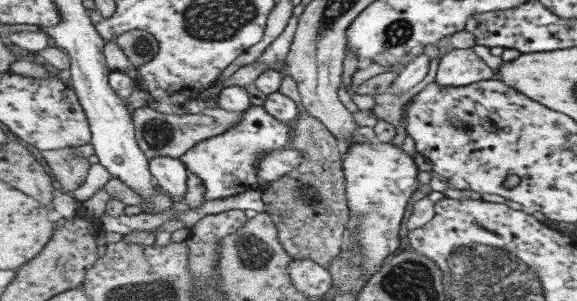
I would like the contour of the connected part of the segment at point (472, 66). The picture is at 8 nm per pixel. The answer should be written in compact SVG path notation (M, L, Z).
M472 48L452 49L440 58L435 81L443 87L463 87L497 76L496 69L491 69Z

